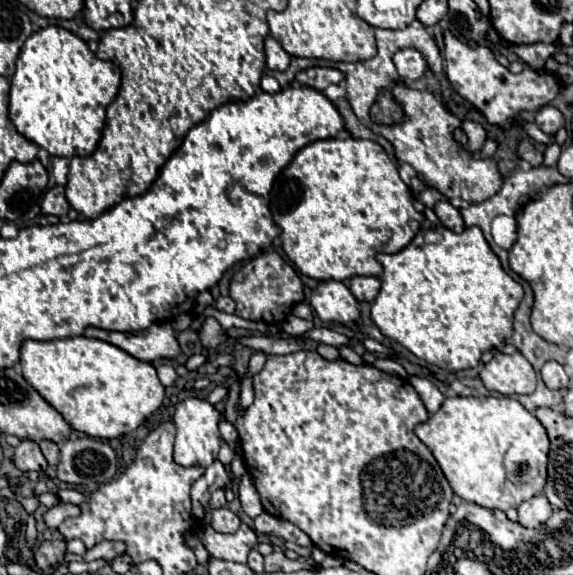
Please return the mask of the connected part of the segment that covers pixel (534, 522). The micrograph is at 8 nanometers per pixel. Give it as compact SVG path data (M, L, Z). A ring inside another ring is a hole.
M539 494L539 496L523 502L523 504L517 508L517 512L519 512L517 522L519 522L521 526L525 526L525 528L539 528L539 526L543 526L543 524L547 522L547 518L553 514L553 506L549 504L549 500L547 500L543 494Z

